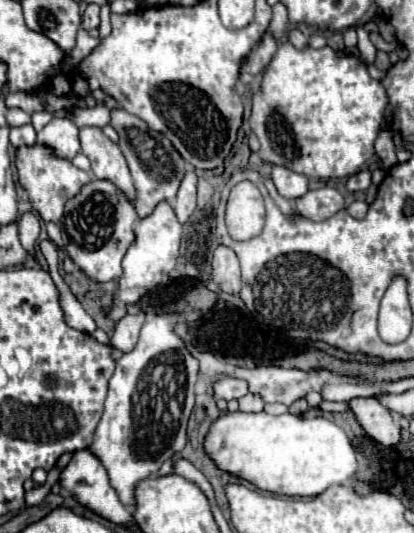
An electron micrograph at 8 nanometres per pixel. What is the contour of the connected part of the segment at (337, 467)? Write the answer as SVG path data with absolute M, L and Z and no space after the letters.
M311 408L300 415L286 413L278 417L268 415L264 411L262 413L242 413L242 411L226 413L218 417L210 427L210 433L206 437L206 453L210 455L210 459L216 461L216 465L222 471L230 471L254 483L262 491L288 495L288 497L314 497L324 493L328 487L344 485L354 477L358 469L356 449L340 426L345 423L355 425L356 422L356 418L350 411L332 413L317 408Z

